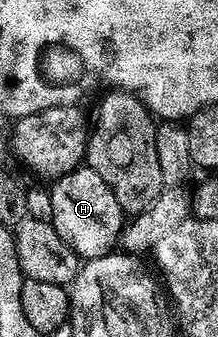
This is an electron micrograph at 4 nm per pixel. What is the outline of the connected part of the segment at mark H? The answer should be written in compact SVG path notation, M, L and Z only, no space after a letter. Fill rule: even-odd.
M88 165L77 167L67 175L53 180L50 191L49 222L54 224L56 233L83 260L95 259L111 254L119 246L124 226L124 212L116 201L112 189Z

